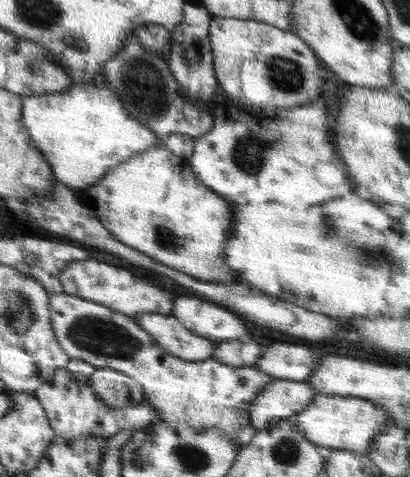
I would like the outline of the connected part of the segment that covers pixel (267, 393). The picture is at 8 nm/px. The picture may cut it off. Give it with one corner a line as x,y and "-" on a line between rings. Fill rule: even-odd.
276,379
249,405
249,424
257,430
269,428
281,418
297,415
318,394
306,381

